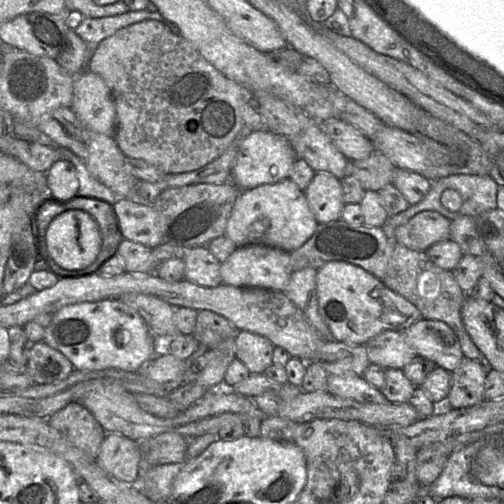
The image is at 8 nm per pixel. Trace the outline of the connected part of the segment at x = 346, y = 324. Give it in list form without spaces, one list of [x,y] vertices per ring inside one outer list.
[[[331,261],[317,270],[319,313],[333,339],[348,345],[364,345],[383,331],[403,331],[422,318],[418,308],[385,286],[363,268],[344,261]]]

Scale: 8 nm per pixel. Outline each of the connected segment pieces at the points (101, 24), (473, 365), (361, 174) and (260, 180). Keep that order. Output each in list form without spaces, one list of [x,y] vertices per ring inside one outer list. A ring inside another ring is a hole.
[[[147,10],[129,11],[125,14],[104,18],[80,18],[72,25],[73,31],[88,45],[90,58],[98,45],[117,31],[145,20],[166,23],[159,12]]]
[[[464,357],[451,372],[451,385],[447,396],[451,408],[466,408],[485,400],[486,370],[480,360]]]
[[[374,151],[368,158],[350,161],[347,166],[347,176],[353,176],[365,191],[379,191],[392,179],[396,167],[383,154]]]
[[[268,129],[252,131],[239,143],[230,182],[243,191],[289,179],[291,167],[296,159],[298,158],[287,137]]]

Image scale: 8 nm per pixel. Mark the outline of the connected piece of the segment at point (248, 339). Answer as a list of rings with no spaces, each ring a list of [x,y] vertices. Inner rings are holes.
[[[240,330],[236,334],[235,354],[251,374],[263,374],[273,364],[274,345],[265,336]]]

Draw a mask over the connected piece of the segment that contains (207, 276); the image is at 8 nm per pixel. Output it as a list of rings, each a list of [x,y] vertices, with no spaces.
[[[207,247],[186,249],[182,258],[184,279],[203,287],[217,287],[222,284],[221,263],[210,253]]]

